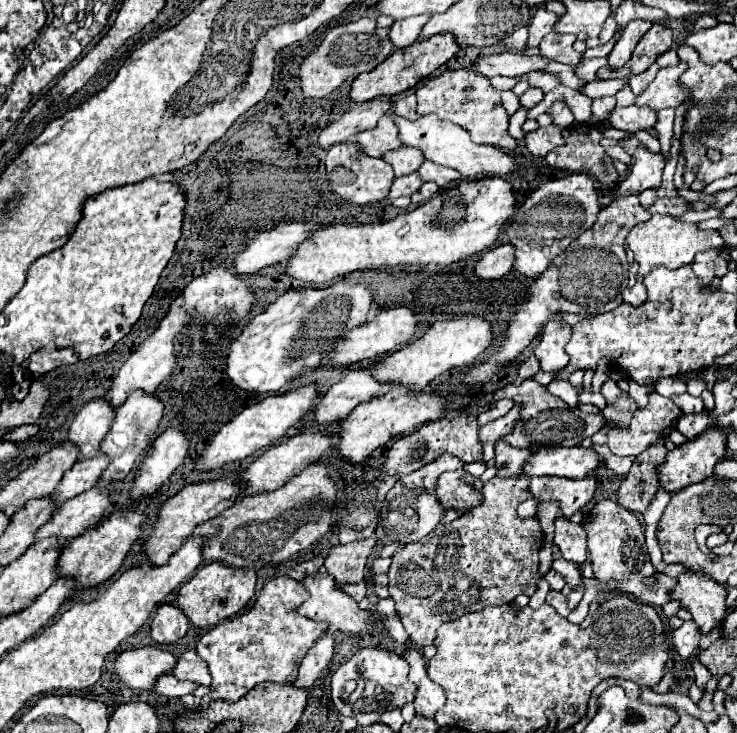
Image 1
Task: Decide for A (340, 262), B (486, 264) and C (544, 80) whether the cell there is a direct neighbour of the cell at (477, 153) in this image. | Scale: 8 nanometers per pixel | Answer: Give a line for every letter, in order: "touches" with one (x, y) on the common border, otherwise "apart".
A: touches (484, 177)
B: apart
C: apart

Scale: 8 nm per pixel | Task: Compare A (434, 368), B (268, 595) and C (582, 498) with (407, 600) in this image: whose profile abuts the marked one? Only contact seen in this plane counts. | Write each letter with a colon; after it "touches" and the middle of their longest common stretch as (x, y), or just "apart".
A: apart
B: apart
C: touches (528, 487)

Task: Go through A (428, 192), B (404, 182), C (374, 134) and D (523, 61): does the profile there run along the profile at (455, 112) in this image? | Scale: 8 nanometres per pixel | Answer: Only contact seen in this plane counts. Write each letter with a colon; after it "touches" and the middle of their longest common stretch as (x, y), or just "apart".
A: apart
B: apart
C: apart
D: touches (478, 72)

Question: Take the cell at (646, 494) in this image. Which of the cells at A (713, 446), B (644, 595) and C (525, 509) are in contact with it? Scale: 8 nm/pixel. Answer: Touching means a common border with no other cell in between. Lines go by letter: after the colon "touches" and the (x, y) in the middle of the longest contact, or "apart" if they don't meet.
A: touches (658, 469)
B: touches (628, 508)
C: apart

